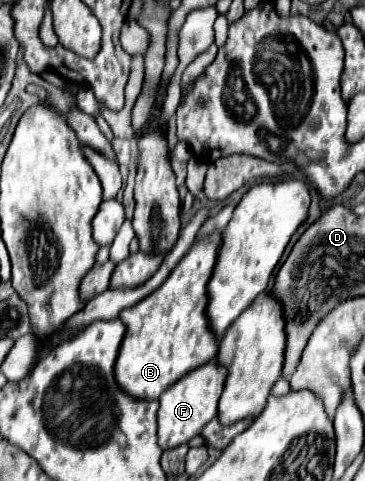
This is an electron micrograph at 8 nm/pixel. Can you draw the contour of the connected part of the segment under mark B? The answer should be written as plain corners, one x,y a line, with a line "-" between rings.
220,233
196,241
154,293
120,313
126,335
114,365
114,377
126,395
156,401
186,373
216,357
218,341
206,325
206,281
210,279
218,245

